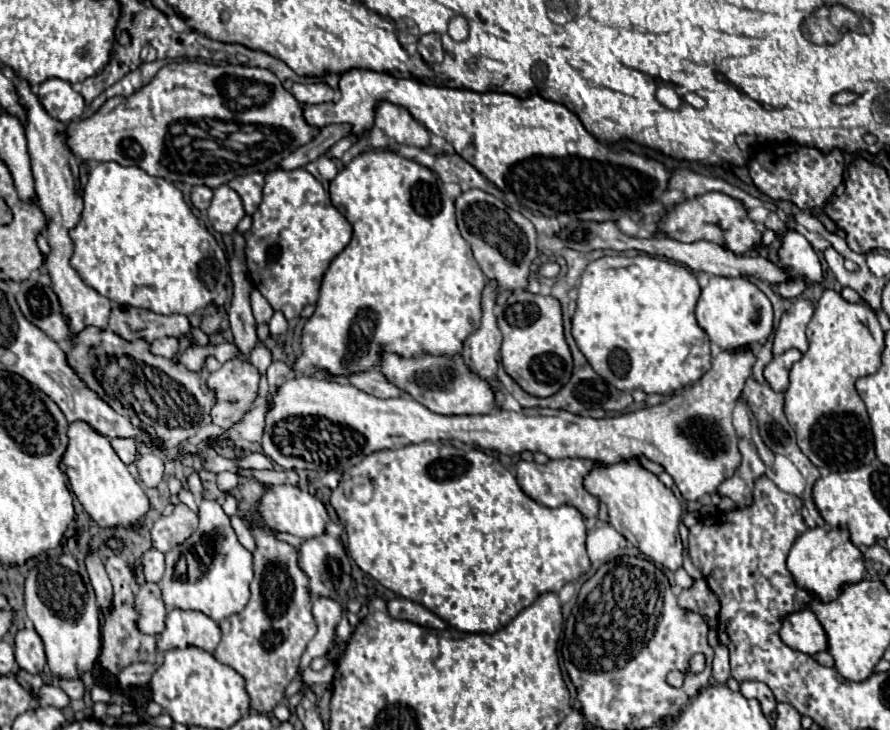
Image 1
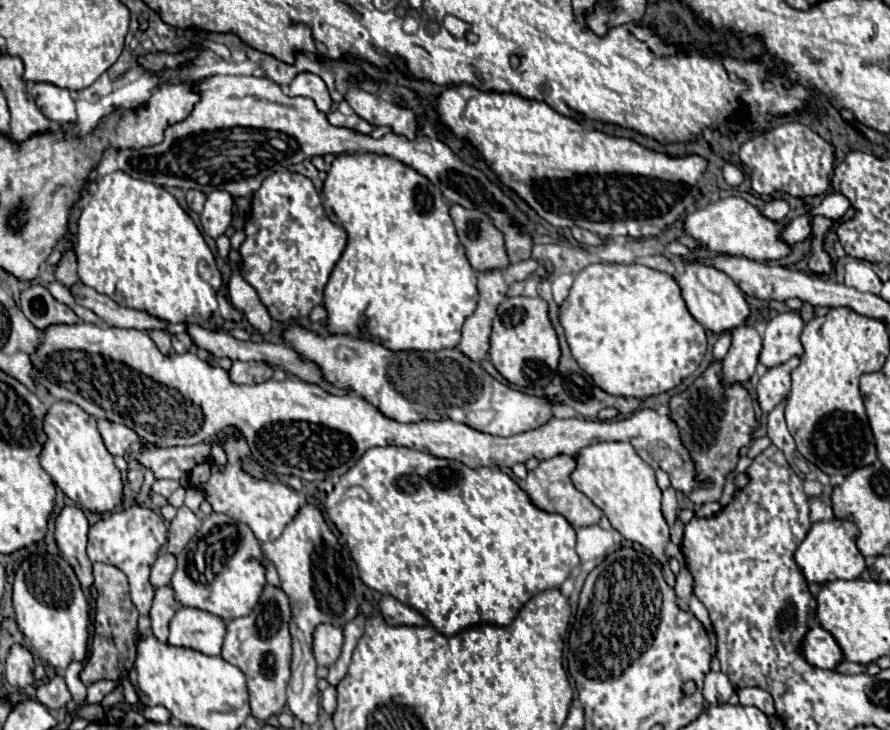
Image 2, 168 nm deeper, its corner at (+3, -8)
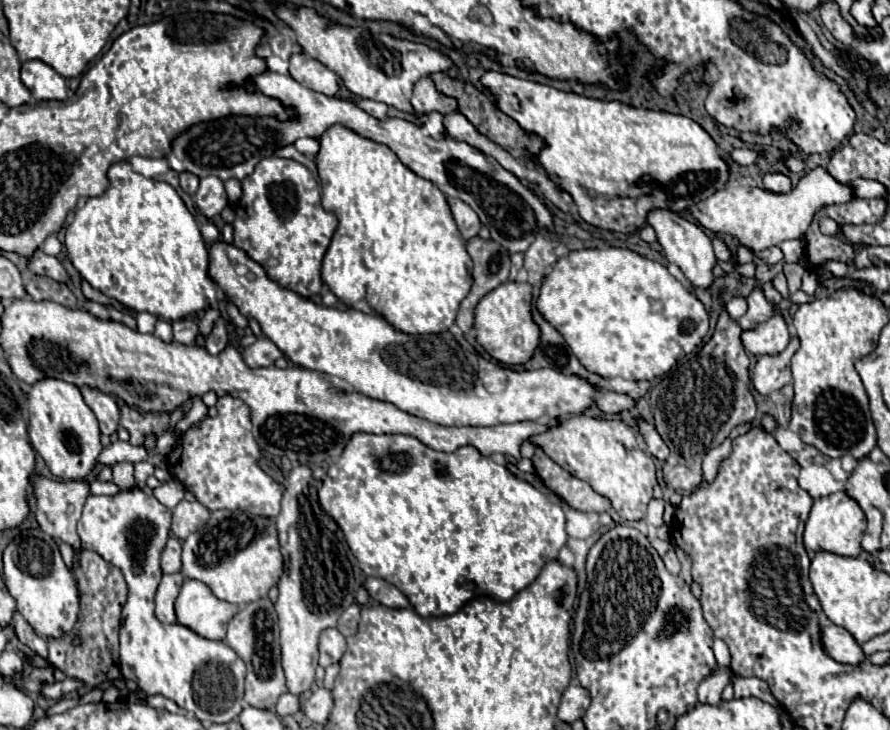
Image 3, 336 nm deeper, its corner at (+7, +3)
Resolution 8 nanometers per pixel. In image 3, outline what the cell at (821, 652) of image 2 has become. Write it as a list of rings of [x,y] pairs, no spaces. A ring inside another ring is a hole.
[[[833,623],[821,627],[821,643],[823,643],[825,653],[831,659],[839,661],[839,663],[857,665],[865,659],[865,655],[861,651],[861,647],[857,645],[857,641],[843,627],[837,627]]]

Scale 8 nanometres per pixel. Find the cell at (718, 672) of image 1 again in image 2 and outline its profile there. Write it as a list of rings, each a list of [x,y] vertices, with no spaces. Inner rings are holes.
[[[709,672],[705,676],[705,686],[703,686],[703,698],[709,704],[727,704],[731,694],[735,692],[733,684],[723,672]]]

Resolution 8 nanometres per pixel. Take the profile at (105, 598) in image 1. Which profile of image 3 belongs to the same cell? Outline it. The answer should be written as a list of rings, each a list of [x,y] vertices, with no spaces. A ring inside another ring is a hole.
[[[37,475],[33,479],[33,491],[37,495],[37,521],[39,521],[41,531],[51,535],[55,541],[71,545],[77,551],[81,547],[81,541],[75,527],[83,511],[83,501],[89,495],[87,481],[51,481]]]

